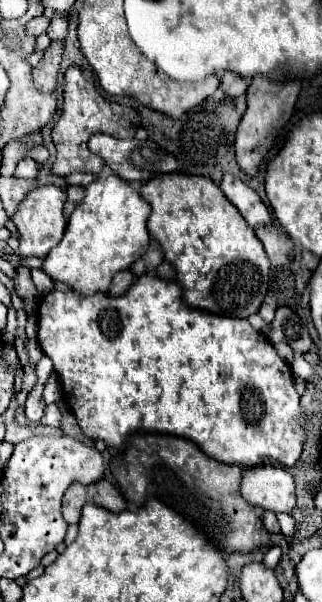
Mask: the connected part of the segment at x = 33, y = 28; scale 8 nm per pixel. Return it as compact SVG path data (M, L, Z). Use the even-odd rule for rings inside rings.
M40 16L40 18L34 18L34 20L32 20L30 24L28 24L28 34L34 34L34 36L38 36L38 34L46 32L48 24L50 24L50 20L48 20L46 16Z

